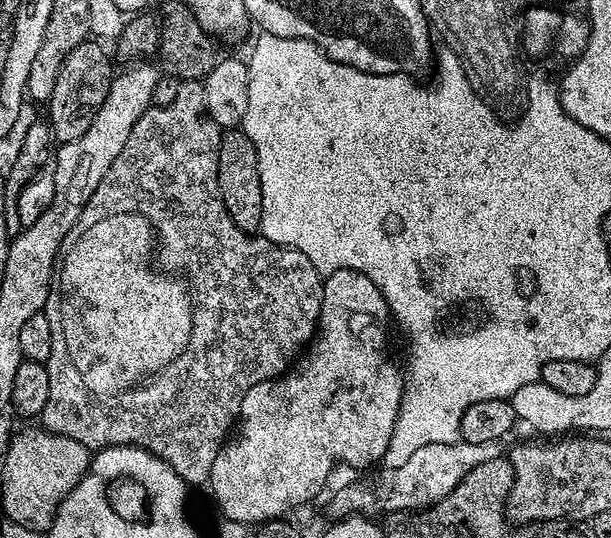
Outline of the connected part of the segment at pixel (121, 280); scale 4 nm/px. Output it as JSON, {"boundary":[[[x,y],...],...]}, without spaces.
{"boundary":[[[184,81],[173,104],[152,105],[144,112],[137,124],[133,124],[133,132],[129,132],[121,156],[113,160],[109,172],[105,172],[101,184],[97,184],[97,192],[89,196],[81,216],[65,236],[65,249],[57,266],[57,285],[53,290],[55,314],[47,314],[53,328],[53,348],[45,363],[49,372],[49,400],[45,400],[41,415],[42,429],[69,436],[69,440],[85,444],[92,452],[107,446],[140,446],[169,464],[169,468],[173,468],[173,472],[177,472],[191,488],[202,482],[204,485],[210,479],[213,460],[217,460],[217,452],[236,425],[245,392],[249,392],[253,384],[278,378],[314,339],[323,299],[323,278],[301,251],[242,231],[233,224],[229,212],[225,212],[217,180],[220,133],[221,127],[207,115],[202,81]]]}

